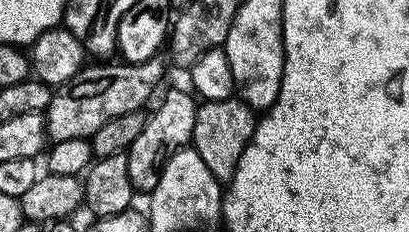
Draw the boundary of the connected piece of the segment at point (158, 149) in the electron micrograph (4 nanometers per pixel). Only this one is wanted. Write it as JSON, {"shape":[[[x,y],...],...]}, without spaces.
{"shape":[[[187,88],[185,89],[172,89],[164,98],[161,96],[155,102],[156,110],[145,116],[144,126],[138,134],[138,139],[134,139],[134,143],[128,149],[130,183],[137,194],[151,195],[154,187],[158,187],[158,179],[164,170],[164,164],[179,149],[185,148],[191,142],[198,101]]]}

